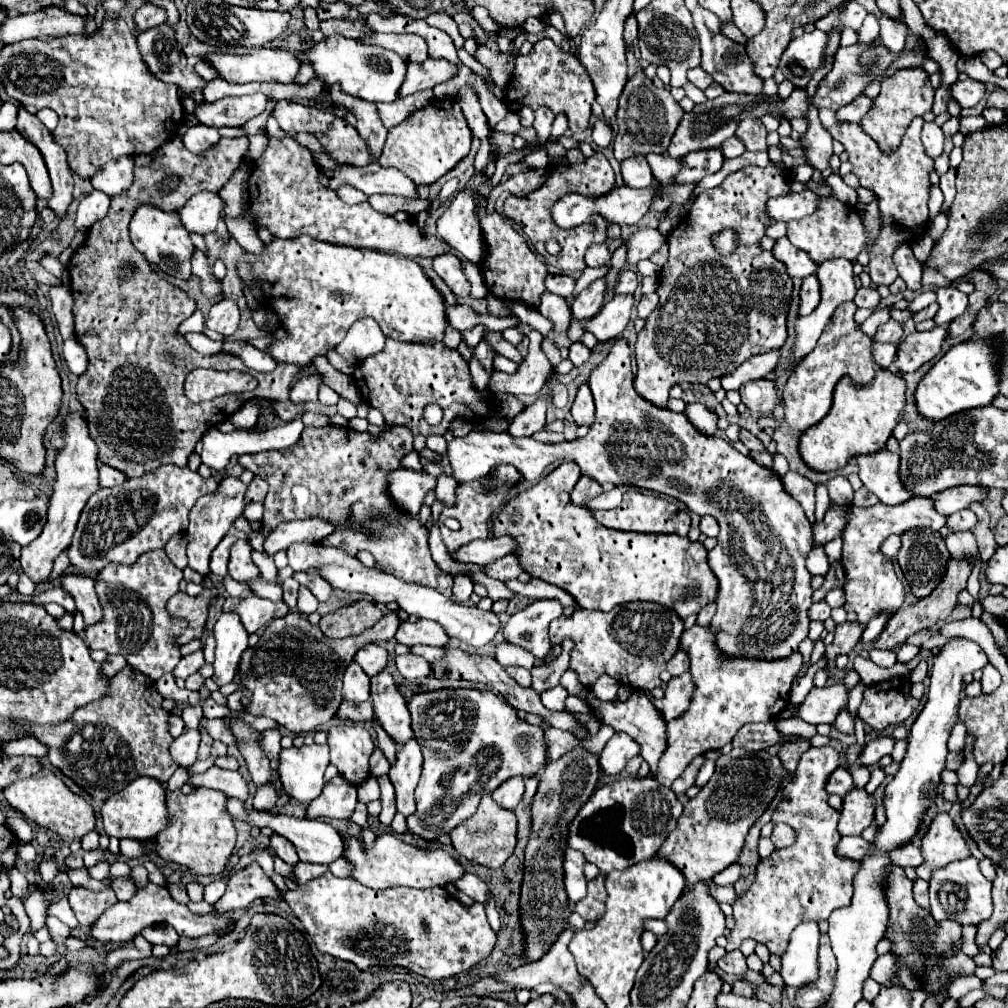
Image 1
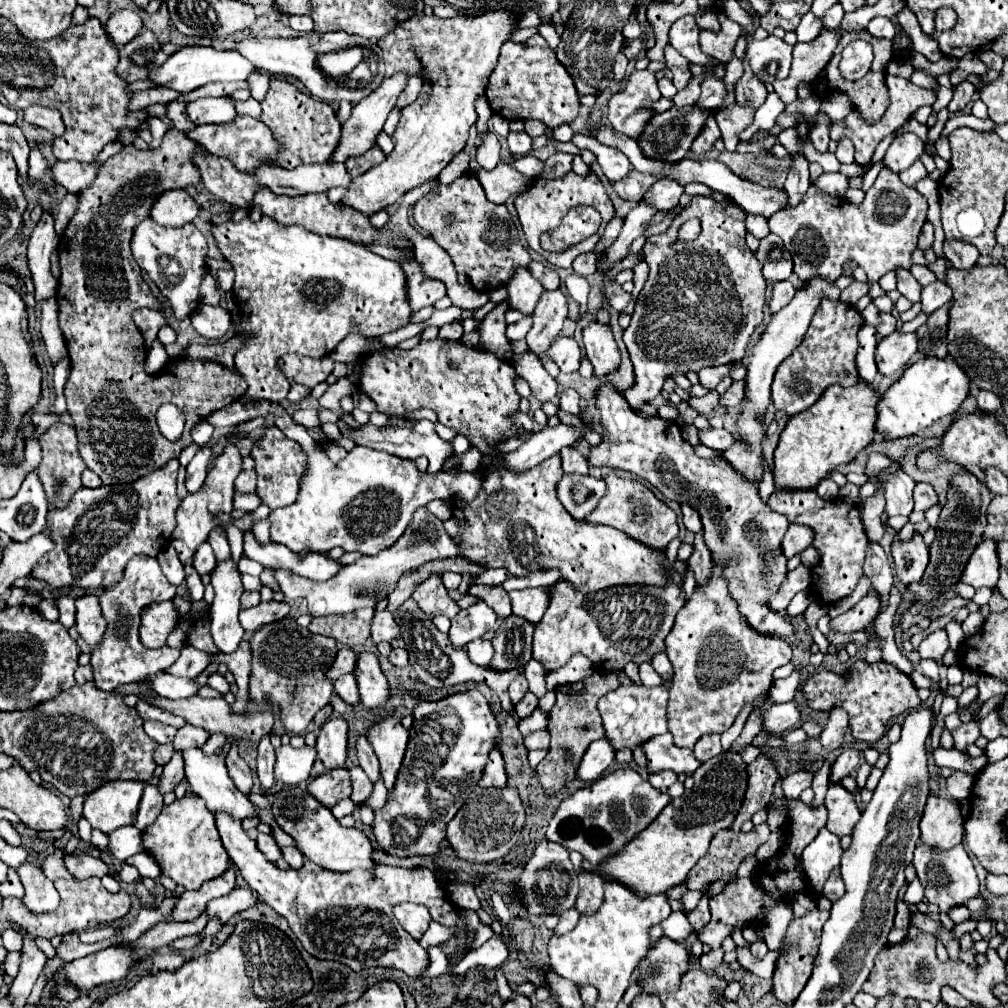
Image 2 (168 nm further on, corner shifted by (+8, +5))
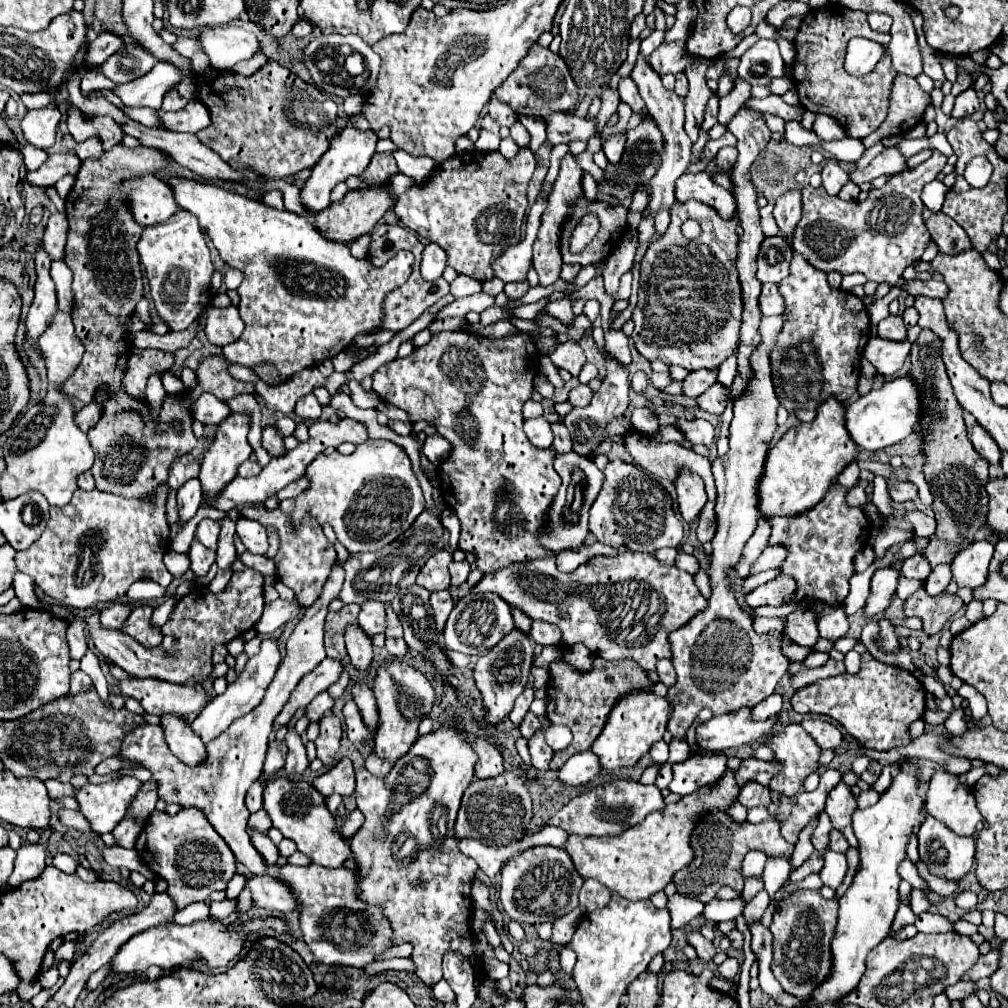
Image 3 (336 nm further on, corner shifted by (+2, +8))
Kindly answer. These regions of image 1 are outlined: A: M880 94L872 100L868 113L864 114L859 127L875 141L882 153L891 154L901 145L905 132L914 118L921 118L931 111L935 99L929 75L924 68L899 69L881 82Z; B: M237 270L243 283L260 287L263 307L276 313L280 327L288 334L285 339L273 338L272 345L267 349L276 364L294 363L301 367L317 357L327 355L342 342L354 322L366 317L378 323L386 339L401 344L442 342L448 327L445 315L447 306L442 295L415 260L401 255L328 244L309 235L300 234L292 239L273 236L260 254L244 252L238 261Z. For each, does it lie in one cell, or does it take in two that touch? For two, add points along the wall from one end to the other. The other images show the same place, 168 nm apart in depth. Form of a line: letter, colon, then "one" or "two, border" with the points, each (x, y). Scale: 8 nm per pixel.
A: one
B: one

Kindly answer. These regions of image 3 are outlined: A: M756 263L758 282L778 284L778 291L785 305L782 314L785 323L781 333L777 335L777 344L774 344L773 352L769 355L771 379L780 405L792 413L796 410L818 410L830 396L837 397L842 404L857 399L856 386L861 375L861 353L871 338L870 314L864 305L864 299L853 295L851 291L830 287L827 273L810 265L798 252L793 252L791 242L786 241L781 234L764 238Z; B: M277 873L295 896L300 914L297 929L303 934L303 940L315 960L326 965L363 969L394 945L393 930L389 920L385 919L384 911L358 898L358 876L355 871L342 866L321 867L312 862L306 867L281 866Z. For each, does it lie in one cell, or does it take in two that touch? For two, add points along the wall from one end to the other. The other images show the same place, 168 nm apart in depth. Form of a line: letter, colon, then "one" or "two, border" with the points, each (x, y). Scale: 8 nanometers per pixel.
A: two, border (793, 252), (789, 261), (788, 273), (778, 284)
B: one

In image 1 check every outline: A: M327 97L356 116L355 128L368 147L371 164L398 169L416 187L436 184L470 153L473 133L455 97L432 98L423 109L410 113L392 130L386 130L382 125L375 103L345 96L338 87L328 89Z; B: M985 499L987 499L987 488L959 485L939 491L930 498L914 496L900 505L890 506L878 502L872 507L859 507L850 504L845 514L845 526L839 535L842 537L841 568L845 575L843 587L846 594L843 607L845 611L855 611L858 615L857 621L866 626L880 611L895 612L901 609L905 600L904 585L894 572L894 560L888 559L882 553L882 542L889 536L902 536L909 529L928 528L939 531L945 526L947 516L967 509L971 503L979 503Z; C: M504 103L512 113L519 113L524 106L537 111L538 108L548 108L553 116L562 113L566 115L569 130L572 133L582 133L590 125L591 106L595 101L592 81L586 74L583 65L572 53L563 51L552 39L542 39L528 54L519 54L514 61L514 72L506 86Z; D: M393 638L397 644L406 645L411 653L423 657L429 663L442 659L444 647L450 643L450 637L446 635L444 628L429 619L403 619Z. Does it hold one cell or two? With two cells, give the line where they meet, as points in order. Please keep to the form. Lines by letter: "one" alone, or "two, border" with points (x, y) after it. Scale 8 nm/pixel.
A: two, border (388, 130), (383, 147), (377, 163)
B: two, border (928, 499), (941, 515), (946, 516)
C: one
D: two, border (409, 647), (412, 644), (421, 642), (443, 648)

